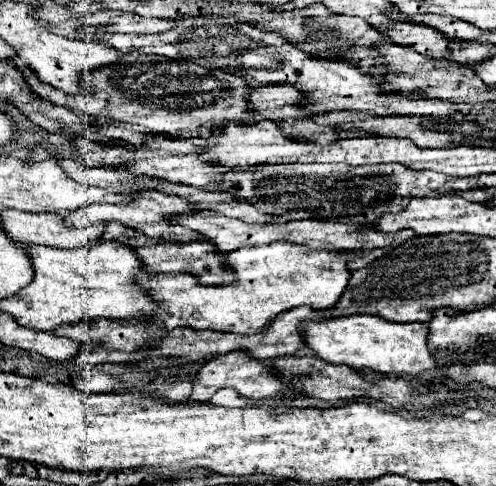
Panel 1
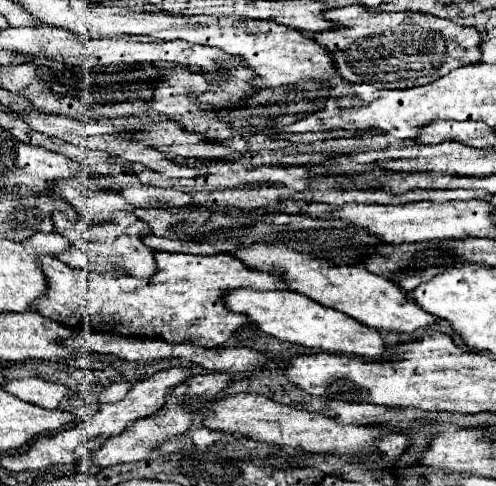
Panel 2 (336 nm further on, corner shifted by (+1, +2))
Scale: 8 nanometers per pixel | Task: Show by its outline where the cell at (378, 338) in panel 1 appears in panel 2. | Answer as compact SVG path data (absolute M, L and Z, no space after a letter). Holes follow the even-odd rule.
M235 289L223 297L223 303L233 313L243 313L247 319L263 333L273 335L281 341L305 345L311 349L319 349L325 353L339 353L339 355L359 355L367 359L377 359L383 351L383 337L379 331L361 325L353 317L323 307L317 301L295 293L295 291L255 291L255 289Z

